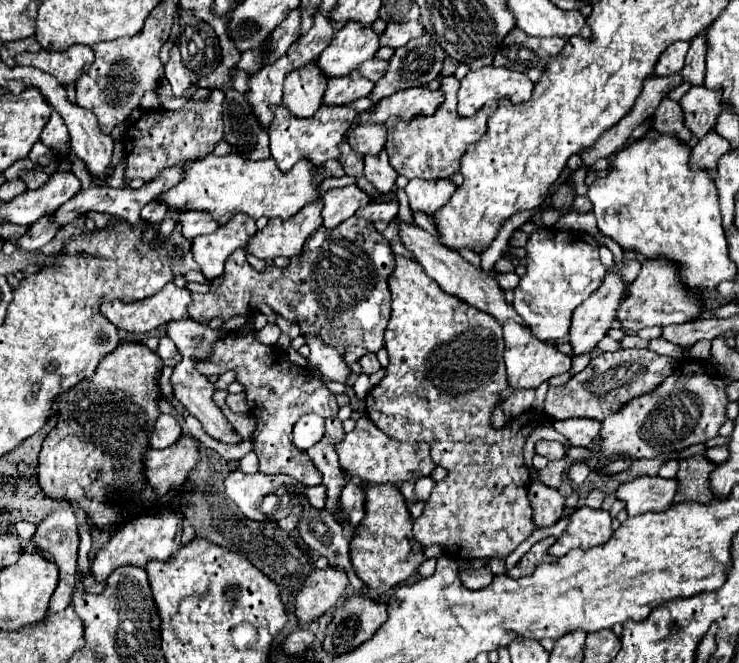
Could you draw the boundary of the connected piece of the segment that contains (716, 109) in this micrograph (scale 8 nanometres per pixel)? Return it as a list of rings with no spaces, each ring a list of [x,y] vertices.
[[[706,86],[690,88],[682,96],[680,104],[684,110],[684,122],[698,138],[714,128],[716,118],[720,114],[720,100],[722,92],[710,90]]]

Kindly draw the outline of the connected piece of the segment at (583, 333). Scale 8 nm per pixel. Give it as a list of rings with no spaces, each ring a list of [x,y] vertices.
[[[614,264],[608,272],[606,272],[606,278],[602,282],[602,286],[588,298],[584,300],[576,310],[574,310],[574,316],[572,316],[572,328],[570,328],[570,344],[574,348],[574,352],[570,354],[572,358],[574,356],[580,356],[584,352],[590,352],[604,336],[606,332],[612,328],[612,322],[616,320],[616,312],[618,308],[622,306],[622,302],[628,298],[628,284],[622,280],[620,272],[618,272],[618,264]]]

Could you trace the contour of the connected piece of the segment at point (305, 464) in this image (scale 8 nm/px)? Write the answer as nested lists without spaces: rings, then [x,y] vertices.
[[[222,334],[222,340],[214,346],[214,356],[198,364],[198,370],[206,376],[224,374],[226,370],[236,372],[236,380],[246,386],[246,398],[252,416],[256,418],[256,428],[260,428],[254,436],[254,452],[260,460],[258,472],[262,474],[288,474],[306,486],[316,486],[322,482],[320,472],[310,464],[306,452],[294,448],[290,436],[296,420],[311,412],[318,412],[323,418],[338,414],[336,396],[324,386],[324,382],[306,368],[292,364],[286,352],[280,348],[266,348],[256,340],[256,334]]]

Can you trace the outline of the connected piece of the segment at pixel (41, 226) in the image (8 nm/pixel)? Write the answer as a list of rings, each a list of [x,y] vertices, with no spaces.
[[[44,216],[26,230],[26,234],[18,240],[18,246],[22,250],[40,250],[56,236],[56,232],[58,232],[58,224],[54,224],[50,218]]]

